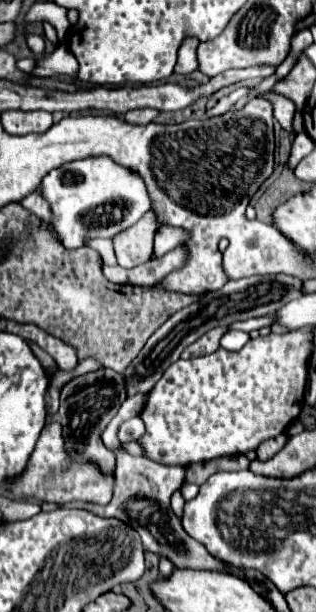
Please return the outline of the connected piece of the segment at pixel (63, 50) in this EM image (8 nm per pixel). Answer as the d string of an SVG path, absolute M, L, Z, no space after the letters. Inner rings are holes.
M59 45L51 57L37 61L37 69L33 71L33 75L37 75L37 78L47 78L58 75L75 77L78 69L77 57L69 51L69 47Z

